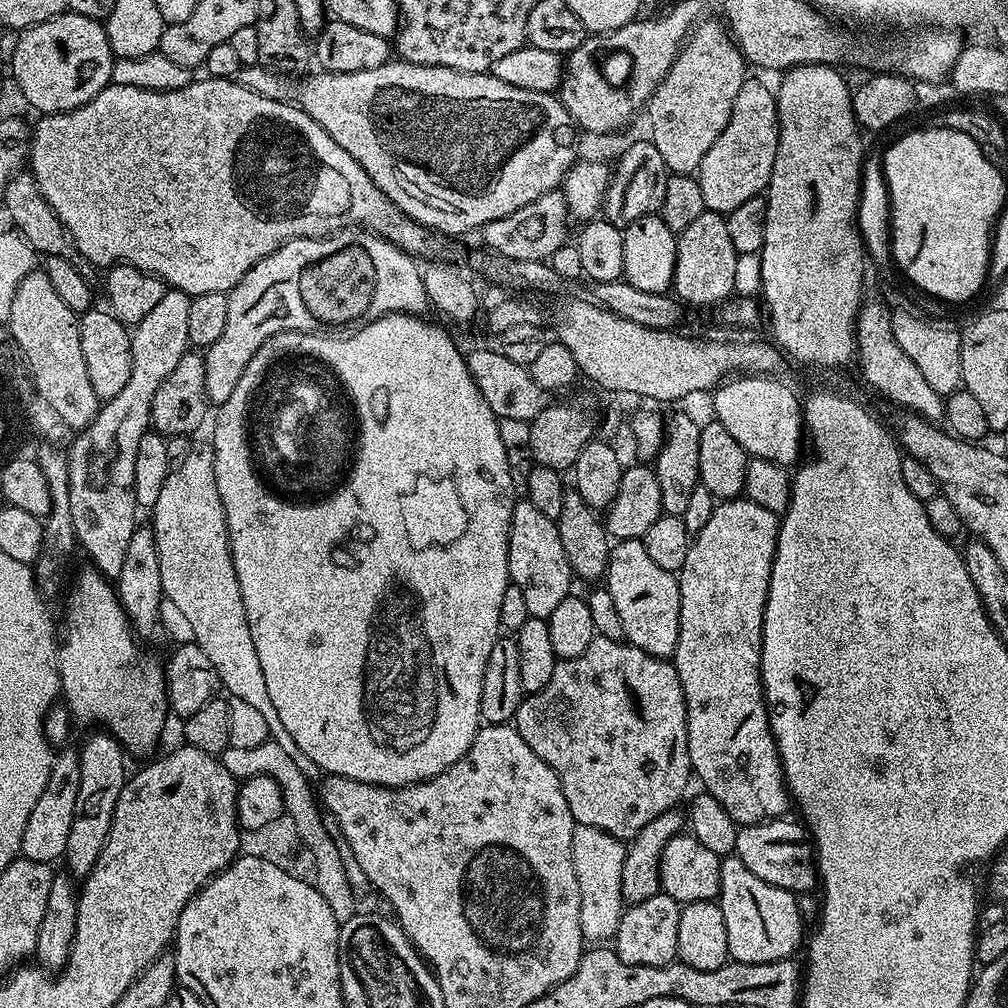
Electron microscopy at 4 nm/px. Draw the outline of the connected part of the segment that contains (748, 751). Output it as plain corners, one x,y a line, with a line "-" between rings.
737,498
717,503
714,514
710,514
710,522
702,526
700,532
692,537
692,545
686,554
686,562
678,573
680,581
680,629
678,630
678,646
674,663
676,673
682,682
682,694
686,702
686,722
688,723
688,749
690,762
695,779
704,783
703,791
712,795
726,810
737,826
756,824
760,820
774,820
785,815
790,808
788,786
784,782
784,771
780,765
780,755
776,749
776,740
770,730
768,721
768,706
764,703
764,686
760,682
760,637
764,634
764,607
770,586
772,563
776,553
776,536
780,533
777,513
762,510
758,502
747,498

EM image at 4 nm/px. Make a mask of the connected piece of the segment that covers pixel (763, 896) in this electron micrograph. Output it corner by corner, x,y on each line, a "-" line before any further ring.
736,855
723,857
718,903
726,921
729,957
738,962
778,962
795,957
806,936
796,900
793,893
770,886
770,882
762,882
762,878
750,874

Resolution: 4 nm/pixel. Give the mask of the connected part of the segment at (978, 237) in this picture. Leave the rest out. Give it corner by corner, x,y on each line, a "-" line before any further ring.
939,126
896,140
882,156
891,200
892,259
912,284
940,300
968,300
989,279
989,243
993,225
1005,207
1004,176
982,154
978,142
953,128

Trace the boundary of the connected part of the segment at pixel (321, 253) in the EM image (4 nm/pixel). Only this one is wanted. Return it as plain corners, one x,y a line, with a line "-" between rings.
361,227
344,228
341,232
332,232
328,236
314,238
298,238
274,250
266,258
262,258
239,282
227,293
226,330
222,330
222,338
208,346
203,353
204,358
204,395
209,405
219,406
230,398
234,386
238,386
238,378
242,378
242,370
254,358
254,354
274,334
279,332
310,332
316,324
352,324
367,321
377,316
387,316
390,312
406,312
424,314
429,311
428,295
422,286
421,269
416,268
417,261
383,240
375,232

